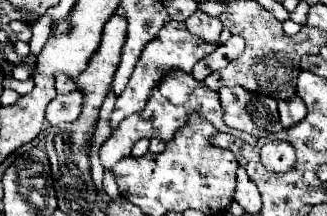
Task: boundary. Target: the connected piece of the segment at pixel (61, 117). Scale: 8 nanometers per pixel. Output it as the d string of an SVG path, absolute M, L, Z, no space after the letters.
M78 88L66 96L56 96L46 108L46 120L52 126L74 122L82 110L82 102L84 102L84 94Z

